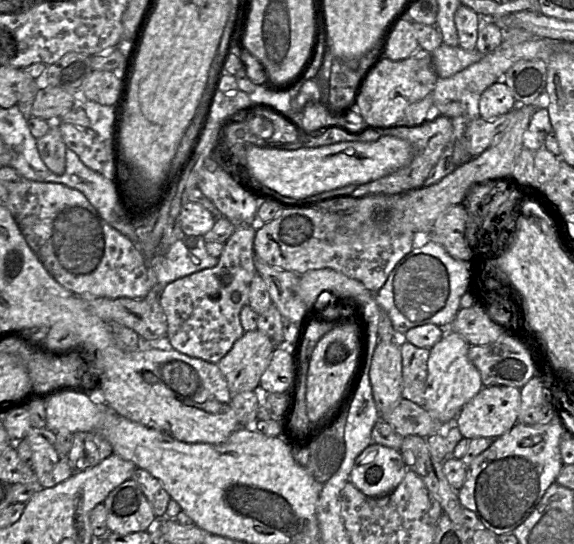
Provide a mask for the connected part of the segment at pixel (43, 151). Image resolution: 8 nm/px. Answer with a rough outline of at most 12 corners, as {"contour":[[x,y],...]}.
{"contour":[[56,123],[36,141],[44,164],[65,170],[66,145]]}

